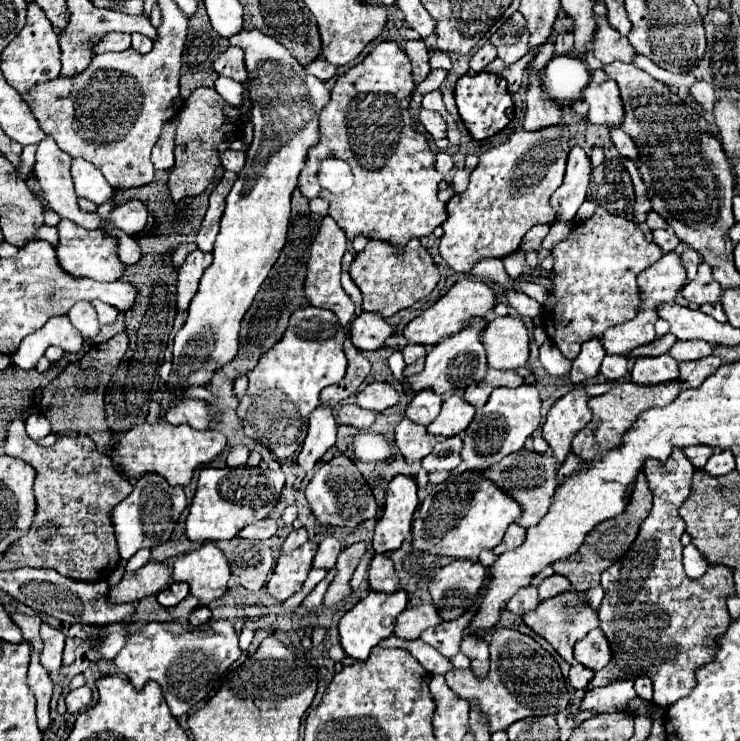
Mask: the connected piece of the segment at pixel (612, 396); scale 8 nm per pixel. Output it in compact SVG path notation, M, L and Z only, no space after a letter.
M675 379L675 383L657 383L651 387L643 387L639 383L627 381L627 383L615 385L611 391L599 395L599 397L591 397L589 407L593 411L593 419L575 435L573 451L577 455L581 455L581 459L587 459L587 461L605 457L611 449L621 445L623 435L631 429L631 425L637 421L637 417L643 411L647 411L649 407L663 407L663 405L671 403L681 393L681 387L683 387L681 379Z

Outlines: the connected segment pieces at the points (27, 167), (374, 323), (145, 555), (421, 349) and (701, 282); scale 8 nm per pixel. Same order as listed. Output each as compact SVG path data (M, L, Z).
M25 145L25 147L23 147L23 153L21 153L23 165L19 167L19 175L21 175L23 179L29 179L29 171L31 171L31 167L35 165L35 151L37 151L37 145Z
M361 313L349 325L349 339L357 349L373 351L385 345L385 339L393 333L393 327L377 313Z
M141 549L139 553L135 553L135 555L129 559L125 571L136 572L137 569L141 569L141 567L149 561L149 557L151 557L151 551L149 551L149 549Z
M407 343L407 347L403 349L403 357L405 357L407 365L413 365L425 353L427 353L427 347L425 345L417 345L417 343Z
M703 261L699 265L699 271L697 271L697 277L693 281L689 281L683 289L681 289L683 297L689 301L689 303L697 303L697 305L703 305L703 303L717 303L721 293L723 293L723 287L711 277L711 267Z

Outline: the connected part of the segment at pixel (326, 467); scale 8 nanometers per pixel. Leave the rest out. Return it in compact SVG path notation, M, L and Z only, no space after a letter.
M345 455L333 457L331 461L323 463L317 469L317 473L313 475L311 483L307 485L305 495L307 495L307 501L309 501L313 517L321 525L355 529L365 519L371 519L371 517L377 515L377 503L375 503L375 499L371 495L371 487L363 479L363 475L355 467L355 463L349 457L345 457Z

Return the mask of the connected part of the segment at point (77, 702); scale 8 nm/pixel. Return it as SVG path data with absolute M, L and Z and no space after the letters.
M87 685L67 693L65 697L65 705L67 705L67 711L69 713L79 713L83 707L87 707L91 703L91 689Z

